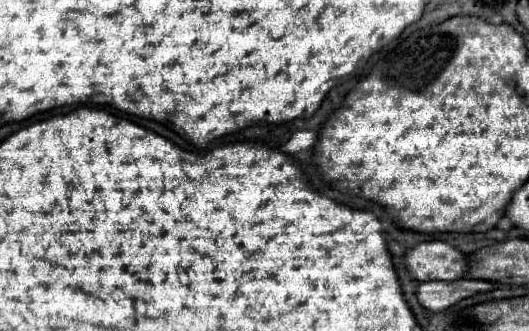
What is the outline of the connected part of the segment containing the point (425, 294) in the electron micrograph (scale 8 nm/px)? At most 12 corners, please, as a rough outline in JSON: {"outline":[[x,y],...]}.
{"outline":[[470,277],[426,281],[418,301],[430,311],[446,311],[496,283]]}

